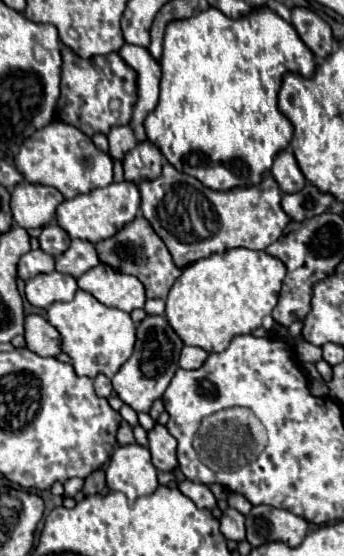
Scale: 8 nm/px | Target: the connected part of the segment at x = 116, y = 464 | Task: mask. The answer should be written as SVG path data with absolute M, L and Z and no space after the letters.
M128 444L114 450L106 468L106 486L136 500L158 488L156 474L158 470L152 464L150 450L140 444Z

